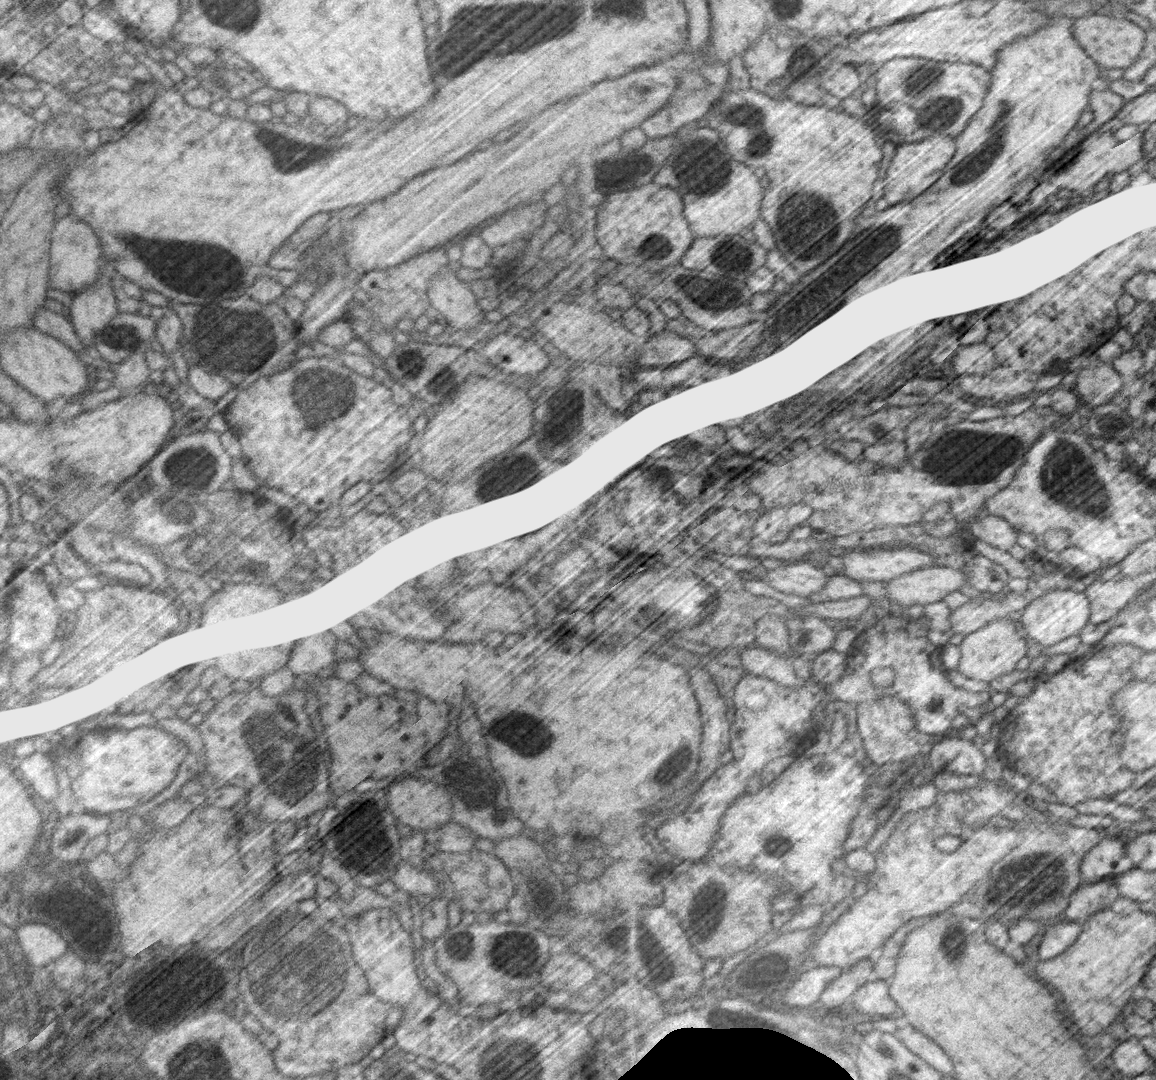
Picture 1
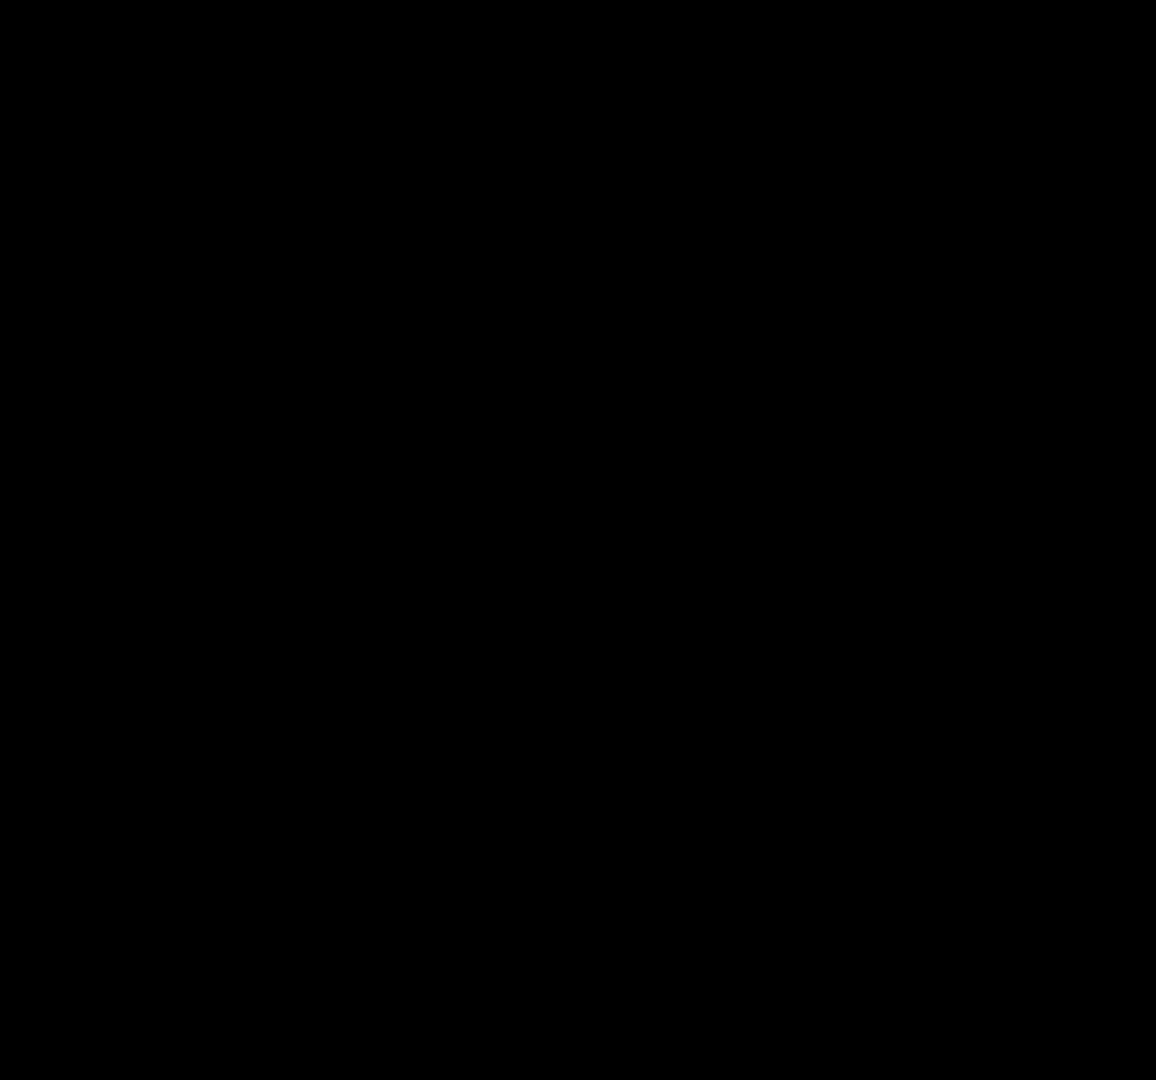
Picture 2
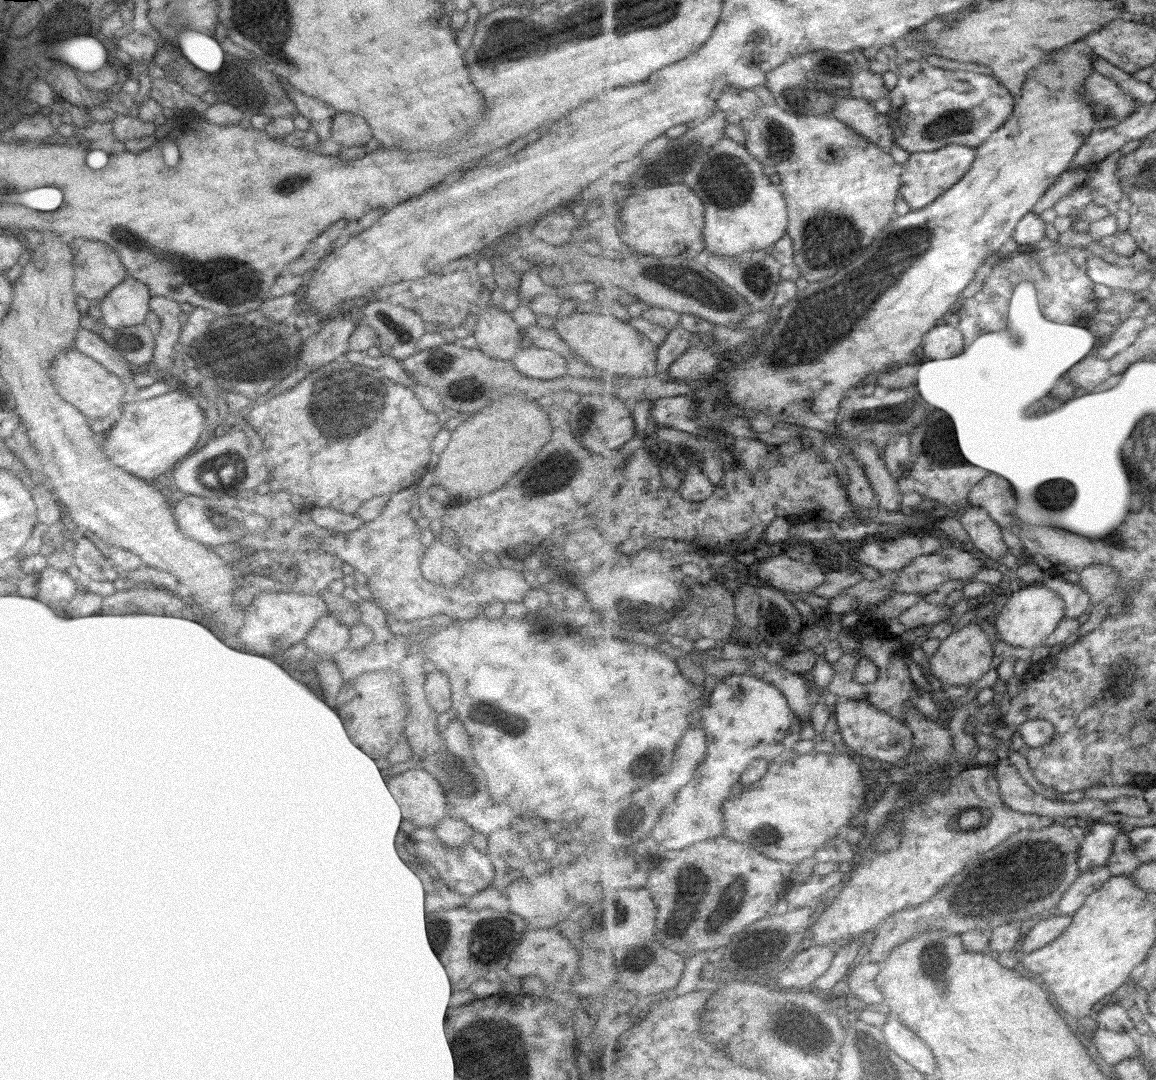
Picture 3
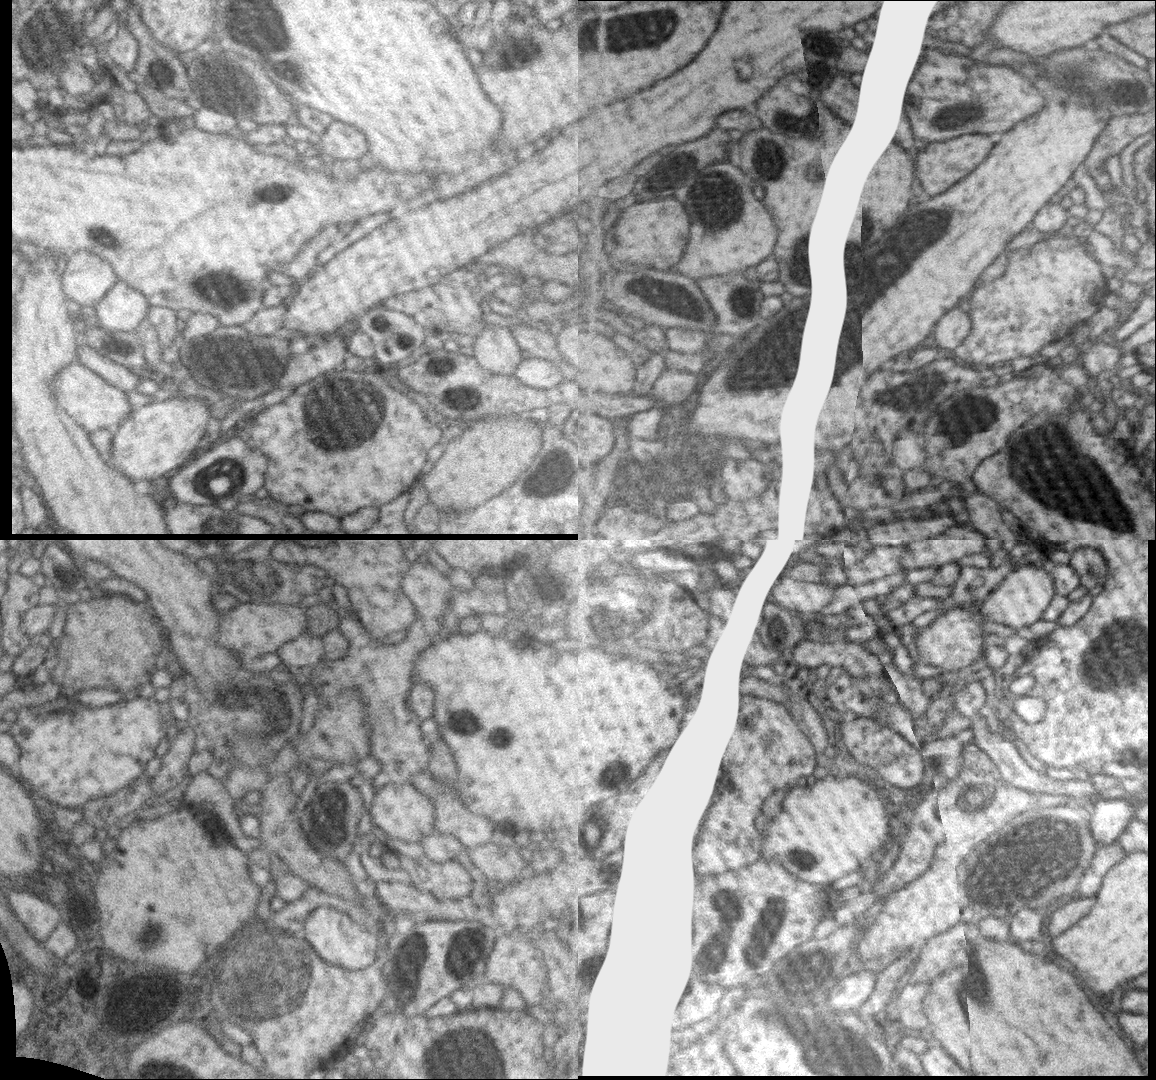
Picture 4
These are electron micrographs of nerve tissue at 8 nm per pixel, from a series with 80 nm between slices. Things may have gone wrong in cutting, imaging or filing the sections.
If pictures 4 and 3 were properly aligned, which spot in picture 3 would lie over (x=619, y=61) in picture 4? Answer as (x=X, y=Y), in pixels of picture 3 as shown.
(x=626, y=43)

